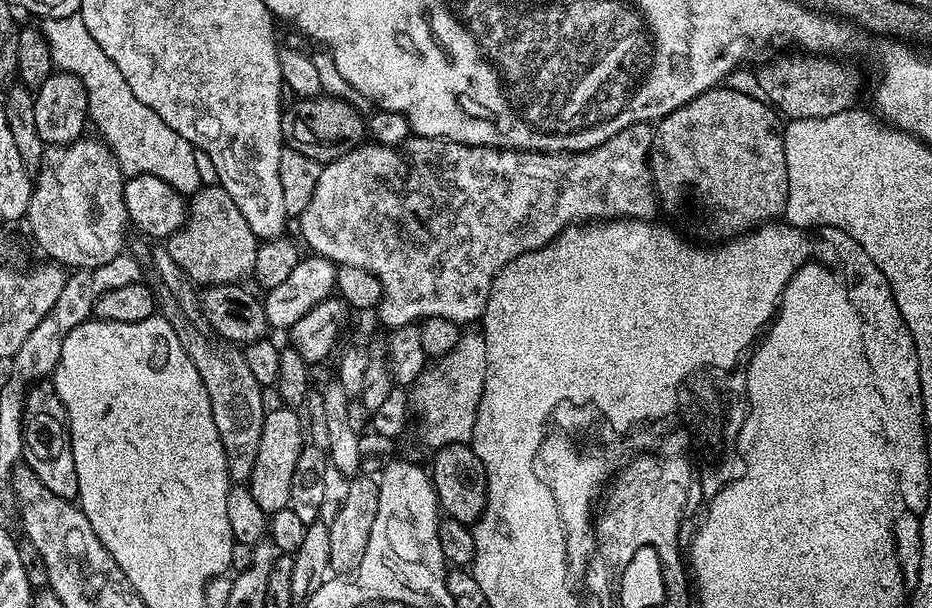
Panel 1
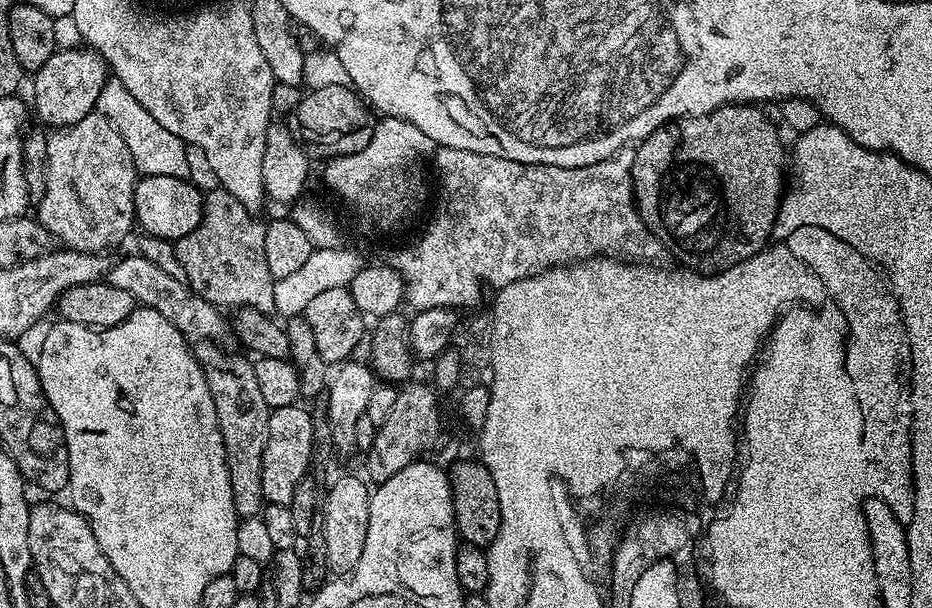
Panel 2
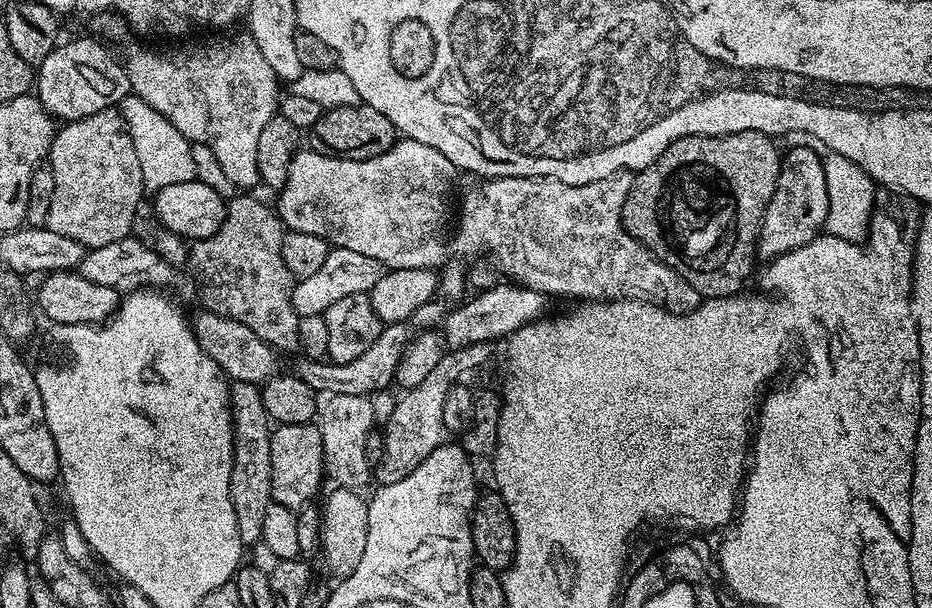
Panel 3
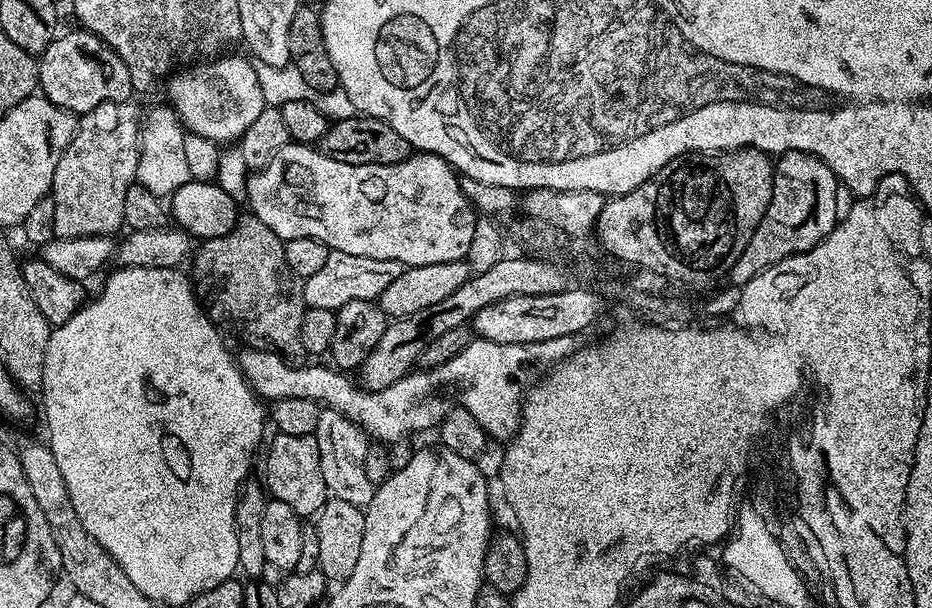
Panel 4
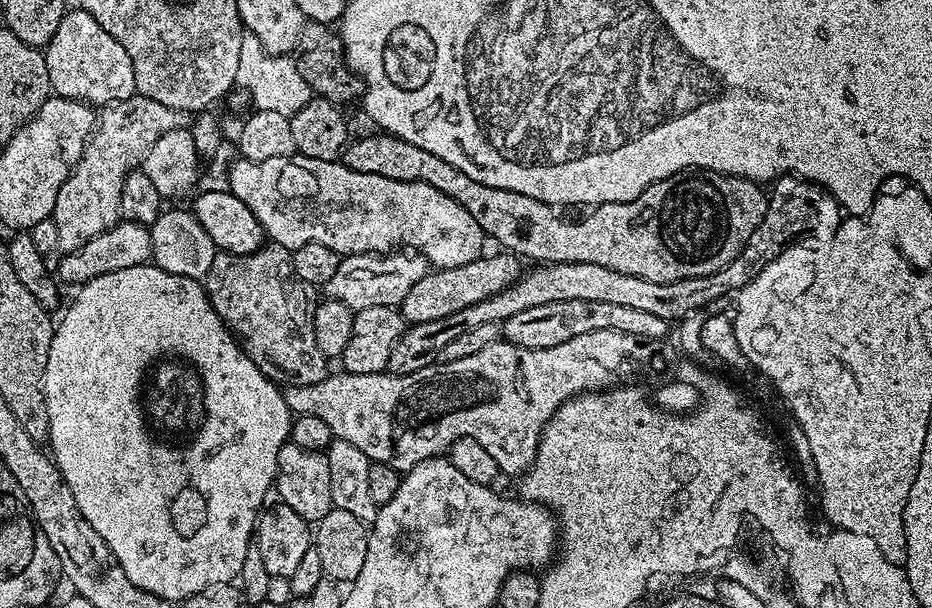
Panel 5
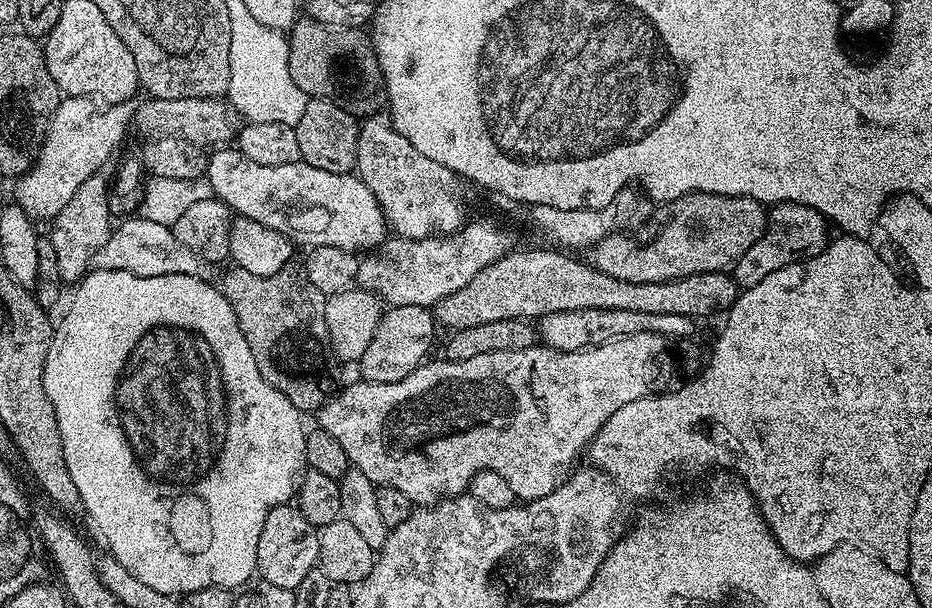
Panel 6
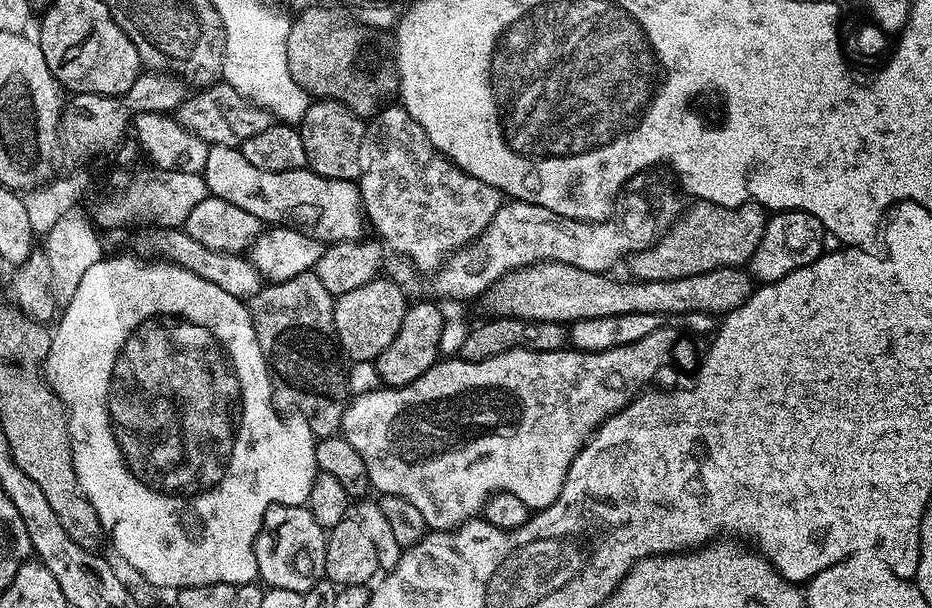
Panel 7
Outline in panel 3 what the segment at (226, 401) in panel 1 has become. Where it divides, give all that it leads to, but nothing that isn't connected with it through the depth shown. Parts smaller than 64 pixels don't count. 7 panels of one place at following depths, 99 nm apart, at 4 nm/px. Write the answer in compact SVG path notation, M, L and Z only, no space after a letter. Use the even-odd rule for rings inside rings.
M235 381L228 392L228 405L232 412L230 498L237 518L239 538L245 547L250 548L261 541L263 517L269 504L273 503L270 486L271 433L257 385Z

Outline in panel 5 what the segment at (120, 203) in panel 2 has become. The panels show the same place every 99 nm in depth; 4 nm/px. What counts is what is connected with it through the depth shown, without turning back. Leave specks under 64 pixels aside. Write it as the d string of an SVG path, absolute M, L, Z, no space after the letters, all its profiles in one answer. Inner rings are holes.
M139 94L109 104L99 113L82 158L66 178L54 202L50 219L58 228L61 253L86 246L90 238L98 238L98 234L121 223L119 203L128 172L143 165L148 151L162 134L181 127L181 124L181 113Z

